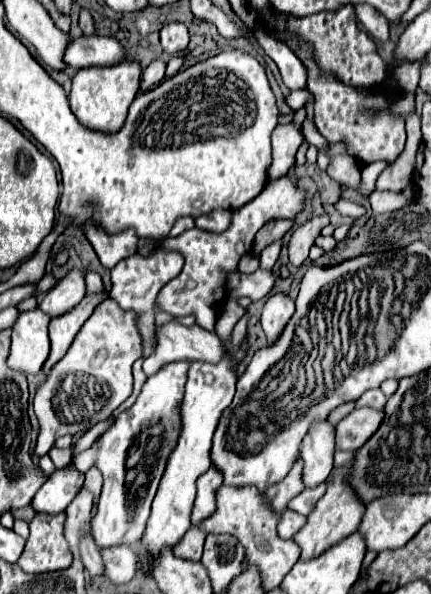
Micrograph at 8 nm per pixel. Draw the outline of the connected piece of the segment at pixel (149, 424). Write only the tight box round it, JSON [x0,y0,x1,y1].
[75,361,189,549]

